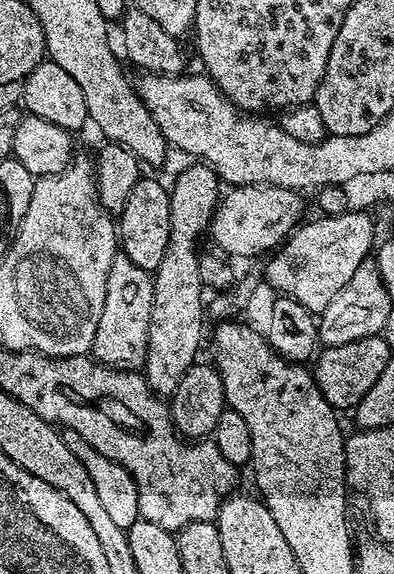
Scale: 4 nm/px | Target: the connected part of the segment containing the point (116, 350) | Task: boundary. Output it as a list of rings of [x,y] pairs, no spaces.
[[[115,255],[104,294],[104,310],[100,310],[100,326],[96,326],[93,359],[108,368],[127,372],[139,371],[145,365],[153,297],[153,275],[136,266],[136,262],[132,262],[127,256]]]

